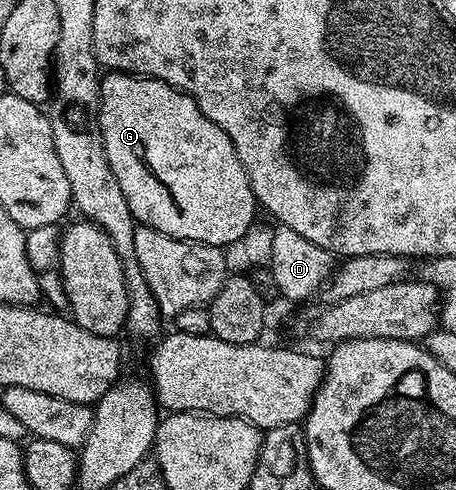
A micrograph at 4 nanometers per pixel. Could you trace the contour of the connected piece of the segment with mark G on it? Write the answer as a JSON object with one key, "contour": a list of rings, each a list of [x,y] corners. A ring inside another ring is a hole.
{"contour":[[[115,71],[106,74],[100,80],[101,94],[99,96],[99,118],[101,121],[101,136],[105,146],[105,156],[111,165],[111,173],[115,173],[115,181],[119,181],[119,189],[123,189],[123,197],[127,197],[127,205],[131,209],[134,220],[140,226],[159,229],[159,233],[167,233],[176,239],[186,239],[192,243],[206,243],[212,247],[228,248],[228,243],[240,244],[243,233],[247,233],[249,226],[258,218],[259,204],[257,198],[253,196],[253,190],[249,184],[247,173],[235,153],[235,145],[231,145],[231,137],[215,125],[199,109],[199,105],[193,96],[186,91],[179,90],[178,87],[167,85],[158,79],[147,79],[140,75],[126,75],[124,71]]]}

